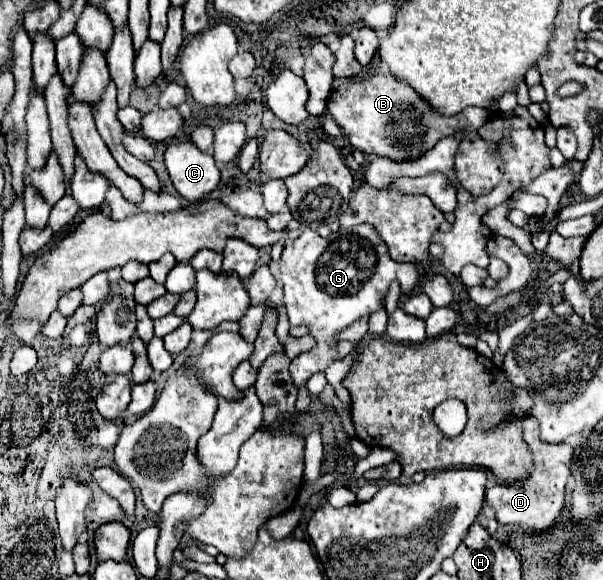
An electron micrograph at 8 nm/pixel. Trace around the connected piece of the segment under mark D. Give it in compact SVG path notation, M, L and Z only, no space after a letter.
M533 416L523 418L523 440L527 442L527 446L533 454L533 470L531 470L529 478L489 486L485 500L489 506L495 508L497 520L501 524L521 526L521 528L531 530L533 534L543 534L557 522L559 512L565 504L565 484L569 478L571 460L573 460L573 446L541 442L539 430L537 430L537 420Z

